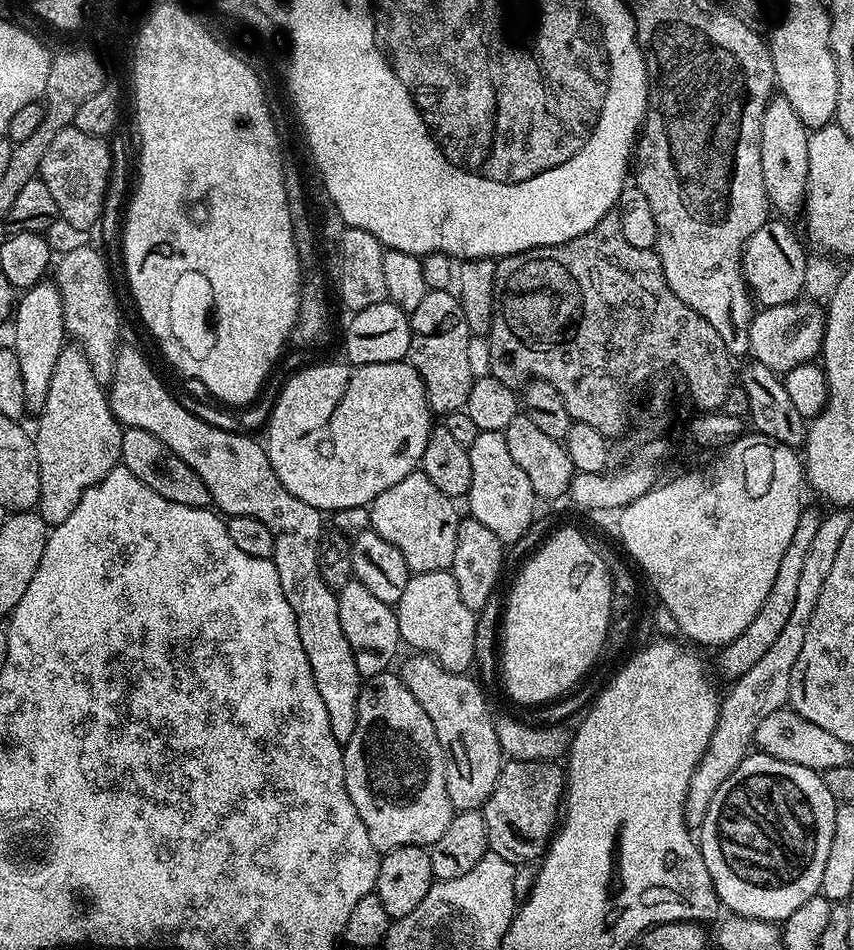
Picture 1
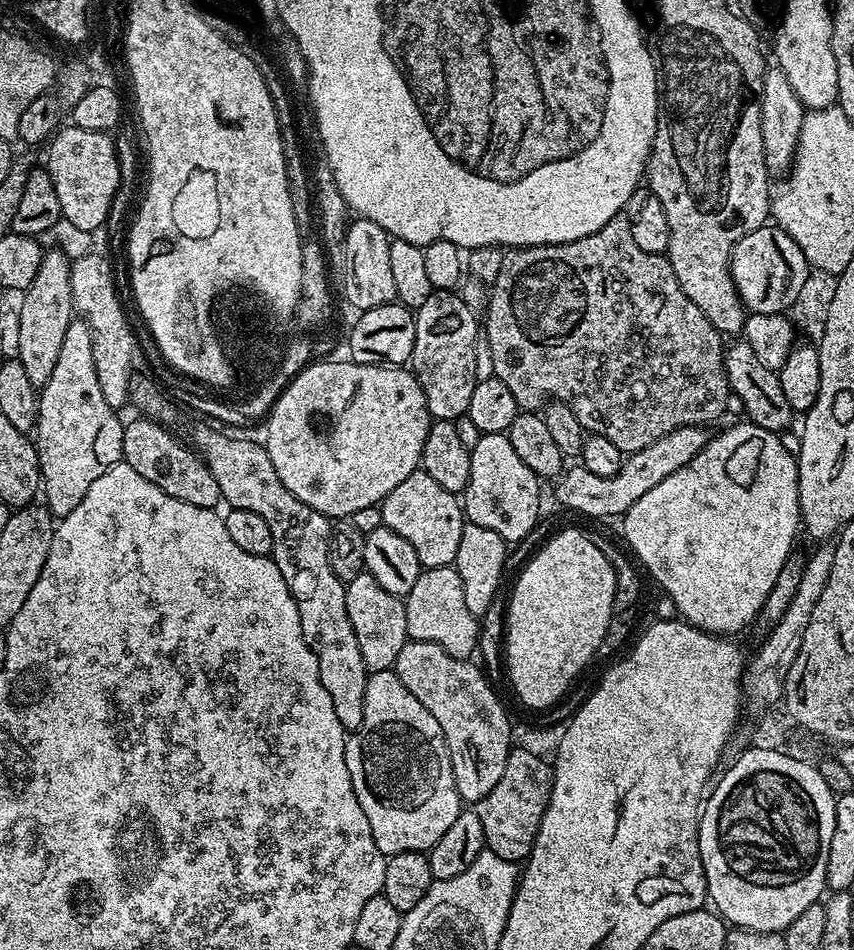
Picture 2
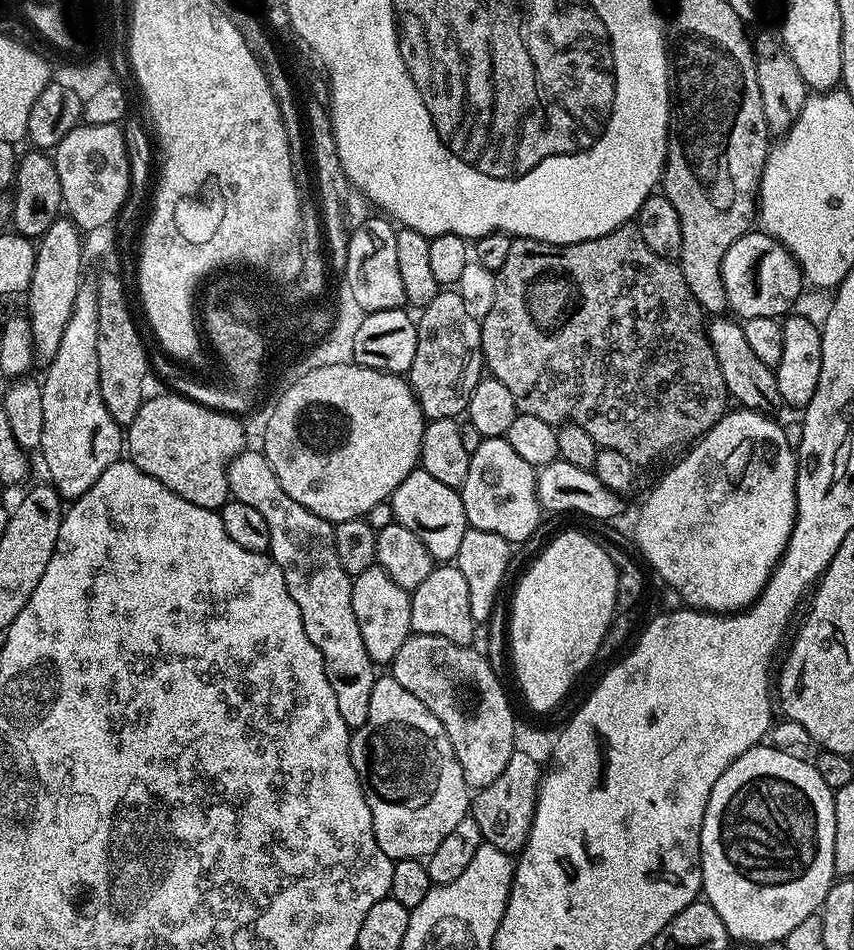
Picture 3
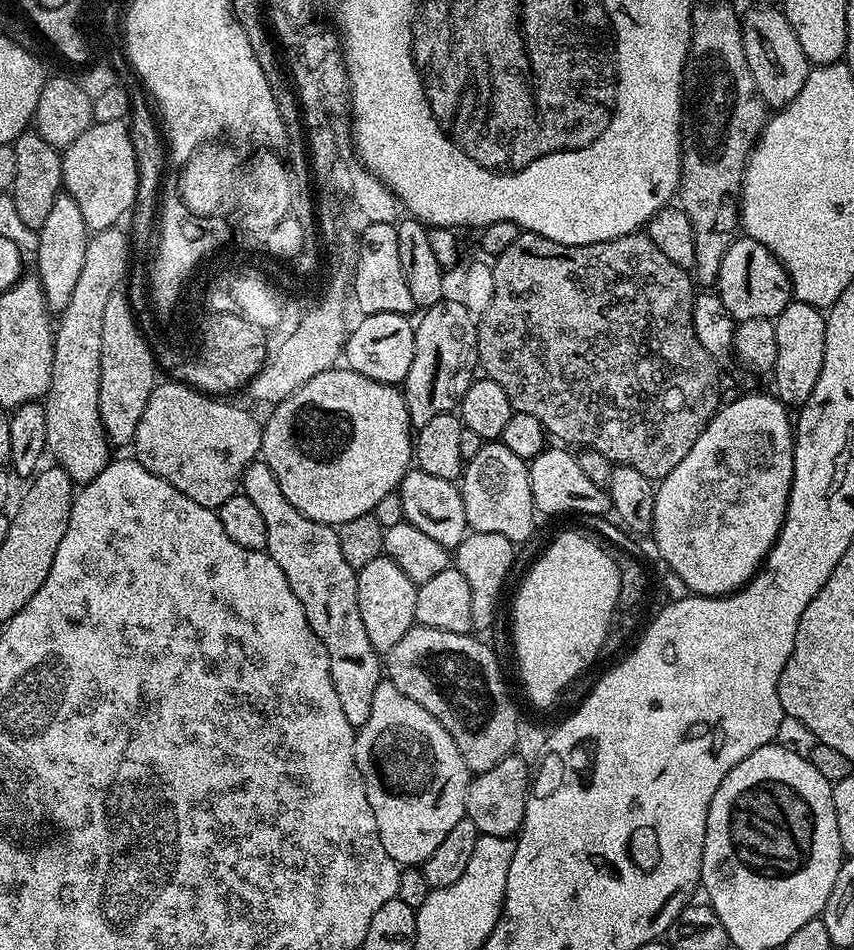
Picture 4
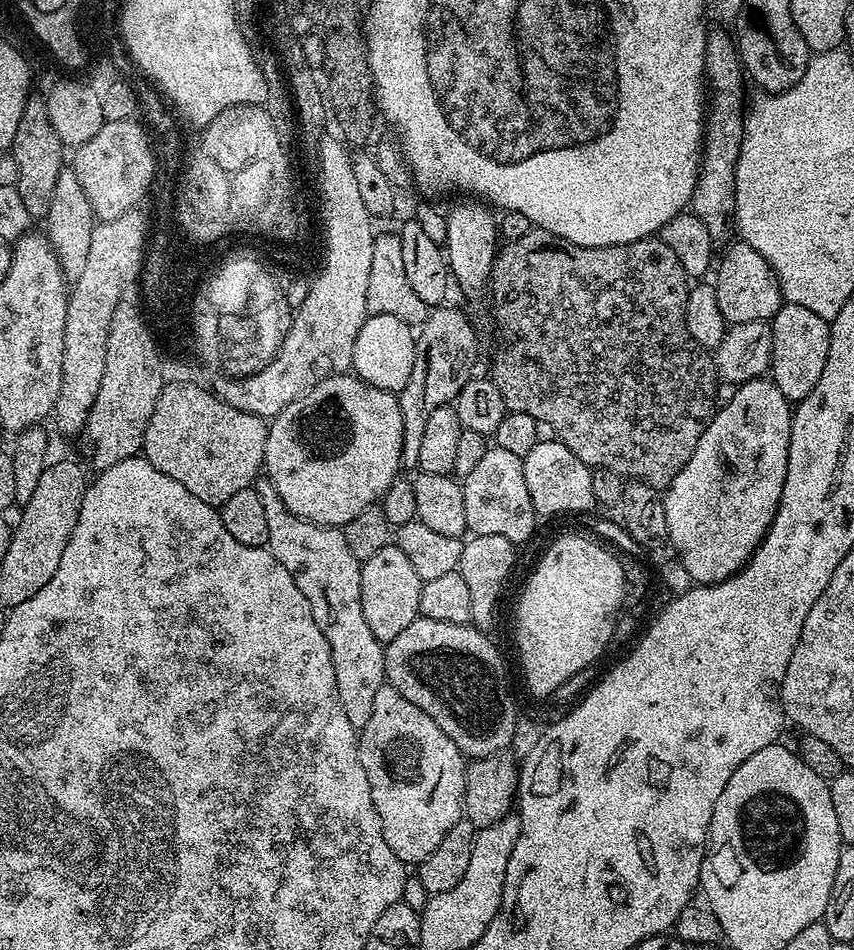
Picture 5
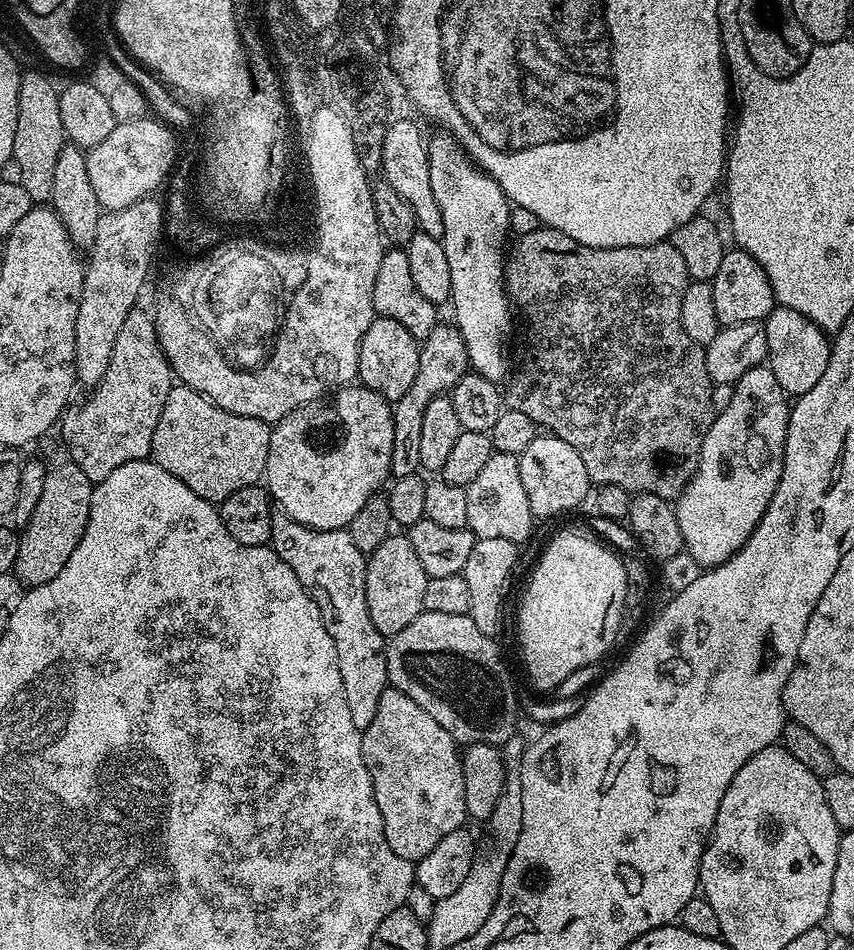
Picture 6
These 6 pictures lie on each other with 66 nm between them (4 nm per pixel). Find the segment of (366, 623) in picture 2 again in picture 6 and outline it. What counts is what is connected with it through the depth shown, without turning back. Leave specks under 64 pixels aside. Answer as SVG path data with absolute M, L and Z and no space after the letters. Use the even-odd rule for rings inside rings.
M391 534L376 550L367 557L366 570L366 610L370 610L370 622L385 638L398 634L398 630L406 630L414 618L424 611L424 591L430 577L422 564L418 562L418 554L410 546L407 535Z

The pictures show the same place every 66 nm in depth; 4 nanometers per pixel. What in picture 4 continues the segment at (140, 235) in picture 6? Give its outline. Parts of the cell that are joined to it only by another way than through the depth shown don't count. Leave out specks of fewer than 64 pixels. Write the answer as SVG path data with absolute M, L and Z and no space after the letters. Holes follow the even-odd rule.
M113 226L95 233L86 246L86 262L82 262L82 274L74 285L74 294L66 302L64 311L59 313L54 335L54 362L48 395L44 397L46 430L48 431L48 452L56 455L55 463L70 474L73 482L87 482L95 478L110 459L110 441L100 421L98 394L100 393L100 363L102 362L102 317L106 302L112 292L125 283L130 267L129 233L123 227Z

